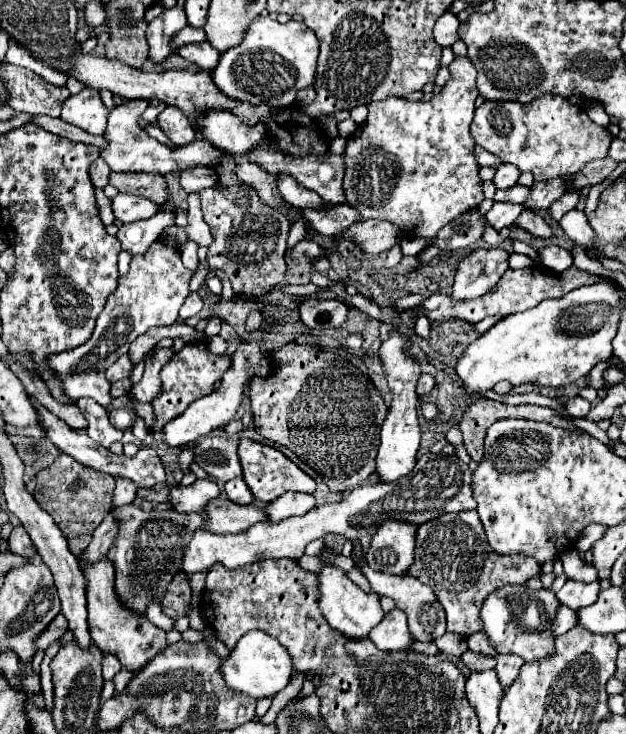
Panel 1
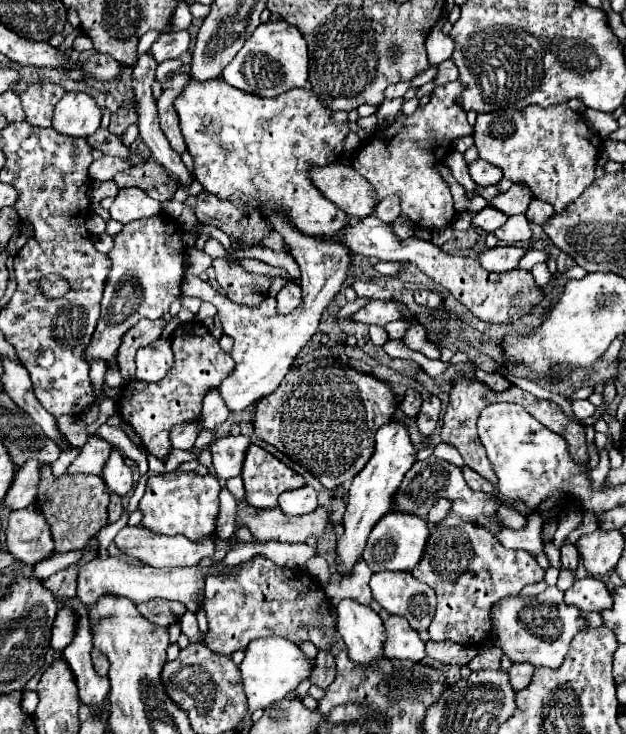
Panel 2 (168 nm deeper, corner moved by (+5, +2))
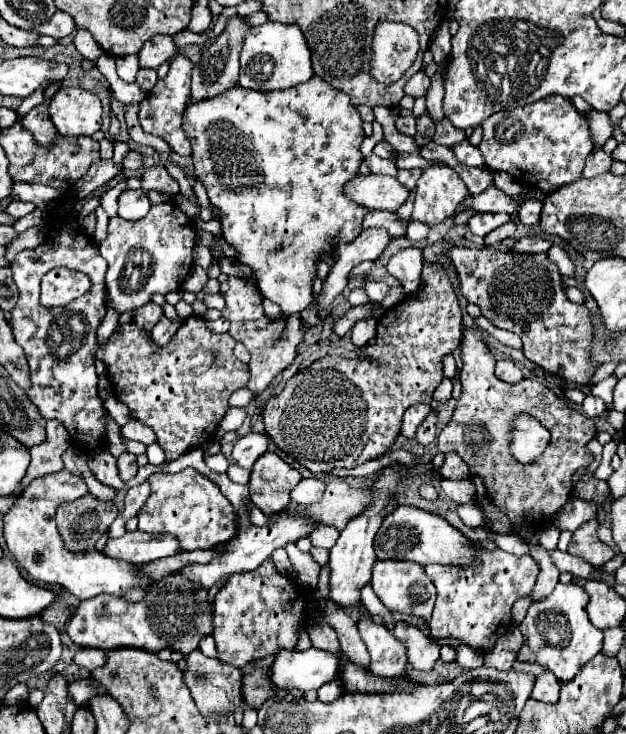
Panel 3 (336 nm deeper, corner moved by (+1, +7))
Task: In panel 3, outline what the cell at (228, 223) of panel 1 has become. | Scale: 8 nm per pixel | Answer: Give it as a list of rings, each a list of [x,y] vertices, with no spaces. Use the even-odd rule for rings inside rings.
[[[230,277],[220,285],[220,295],[226,299],[222,317],[226,321],[250,321],[264,315],[260,293],[240,277]]]

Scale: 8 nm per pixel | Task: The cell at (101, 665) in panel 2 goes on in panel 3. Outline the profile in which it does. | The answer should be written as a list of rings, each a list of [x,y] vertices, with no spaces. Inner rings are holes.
[[[80,649],[74,655],[74,663],[78,667],[94,671],[94,669],[98,669],[98,667],[102,667],[106,663],[106,653],[102,653],[102,649]]]

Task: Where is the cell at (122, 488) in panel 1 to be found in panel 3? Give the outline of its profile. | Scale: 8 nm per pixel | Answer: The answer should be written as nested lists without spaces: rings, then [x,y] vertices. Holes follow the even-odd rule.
[[[124,453],[118,457],[118,471],[120,471],[120,479],[126,483],[130,479],[136,477],[138,473],[138,463],[136,463],[136,455],[134,453]]]

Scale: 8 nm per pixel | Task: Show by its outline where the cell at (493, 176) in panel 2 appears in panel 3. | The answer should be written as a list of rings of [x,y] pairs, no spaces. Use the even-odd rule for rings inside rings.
[[[462,141],[462,143],[456,143],[452,147],[456,159],[464,165],[470,165],[470,167],[484,167],[484,161],[482,161],[482,153],[478,147],[470,145],[468,141]]]

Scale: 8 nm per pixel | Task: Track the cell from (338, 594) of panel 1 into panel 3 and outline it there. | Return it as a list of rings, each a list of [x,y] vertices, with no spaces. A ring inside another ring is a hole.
[[[364,619],[358,623],[358,631],[370,651],[370,669],[376,677],[398,679],[406,675],[406,647],[384,625]]]

